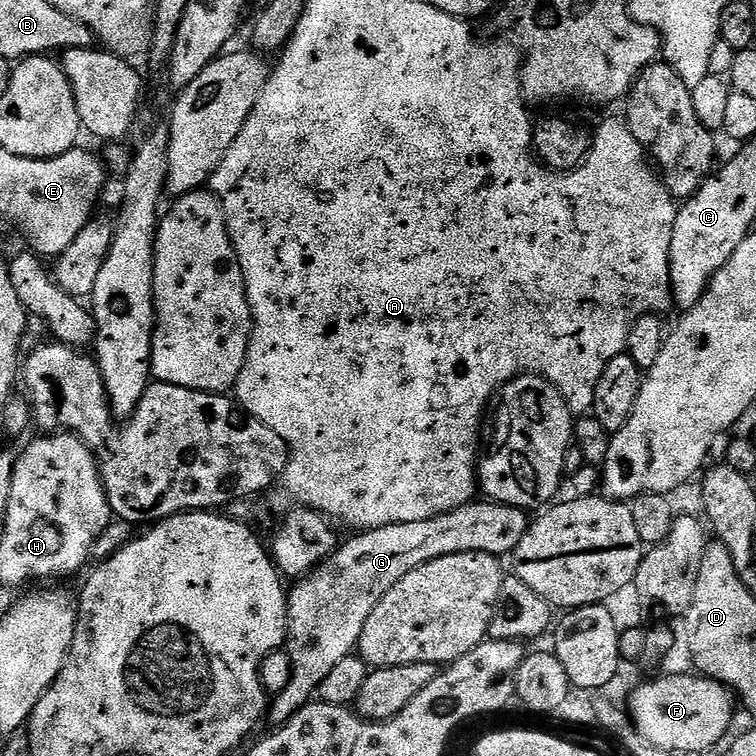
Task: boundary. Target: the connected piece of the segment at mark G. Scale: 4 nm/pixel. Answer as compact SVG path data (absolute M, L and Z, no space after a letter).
M473 502L463 504L460 508L455 508L449 512L438 514L434 518L426 518L422 522L398 522L394 526L382 526L381 528L370 528L367 530L357 531L350 540L344 544L341 543L336 551L324 560L320 561L307 576L299 577L295 581L296 584L287 593L288 597L288 638L286 641L286 651L290 662L292 663L292 677L286 686L286 690L275 693L274 699L270 704L270 720L272 716L273 725L279 726L287 722L291 716L300 708L305 708L307 704L317 695L322 678L326 678L326 674L330 674L330 670L334 670L334 666L338 666L338 662L342 662L342 658L353 655L357 651L360 643L360 635L362 634L362 626L366 626L366 618L370 618L370 614L374 614L374 606L378 606L378 602L382 602L382 598L386 598L386 594L390 590L394 590L394 586L398 586L398 582L402 582L402 578L406 578L406 574L410 574L410 570L418 570L418 566L422 566L426 562L434 562L438 558L446 558L450 554L470 554L471 552L481 552L482 554L490 554L497 558L504 558L511 555L511 552L517 548L518 542L525 536L525 530L530 523L529 515L520 508L510 507L507 504L497 504L495 502L488 503Z

